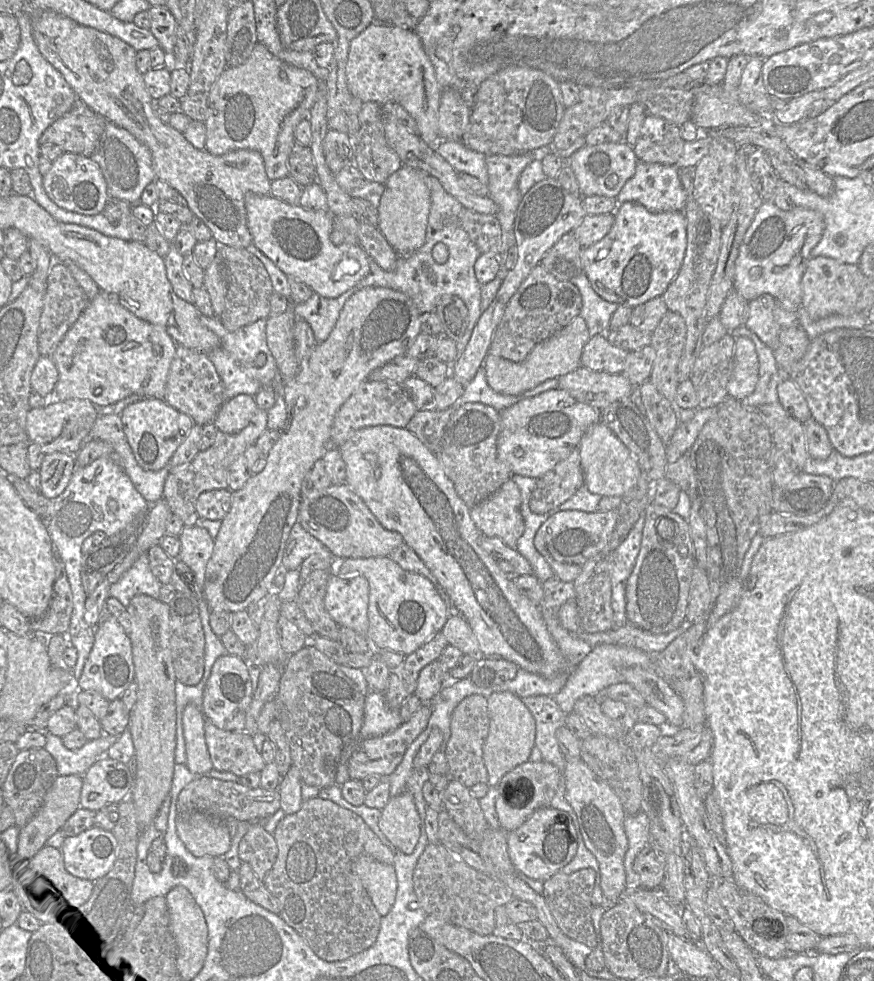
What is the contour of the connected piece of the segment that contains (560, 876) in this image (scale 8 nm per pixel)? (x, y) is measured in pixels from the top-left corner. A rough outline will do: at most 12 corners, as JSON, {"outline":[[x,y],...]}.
{"outline":[[559,870],[541,894],[562,933],[597,946],[595,871]]}

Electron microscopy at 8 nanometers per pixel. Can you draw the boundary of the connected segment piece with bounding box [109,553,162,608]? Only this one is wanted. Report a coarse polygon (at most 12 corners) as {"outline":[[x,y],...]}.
{"outline":[[143,553],[109,594],[126,608],[138,594],[159,599],[161,585]]}

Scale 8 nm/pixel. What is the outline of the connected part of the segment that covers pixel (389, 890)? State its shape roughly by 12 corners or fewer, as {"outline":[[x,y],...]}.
{"outline":[[362,855],[352,870],[378,913],[397,892],[393,865]]}

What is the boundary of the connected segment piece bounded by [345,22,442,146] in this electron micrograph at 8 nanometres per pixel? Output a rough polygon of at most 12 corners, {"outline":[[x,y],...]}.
{"outline":[[373,22],[350,42],[350,94],[401,105],[429,146],[442,89],[421,39]]}

